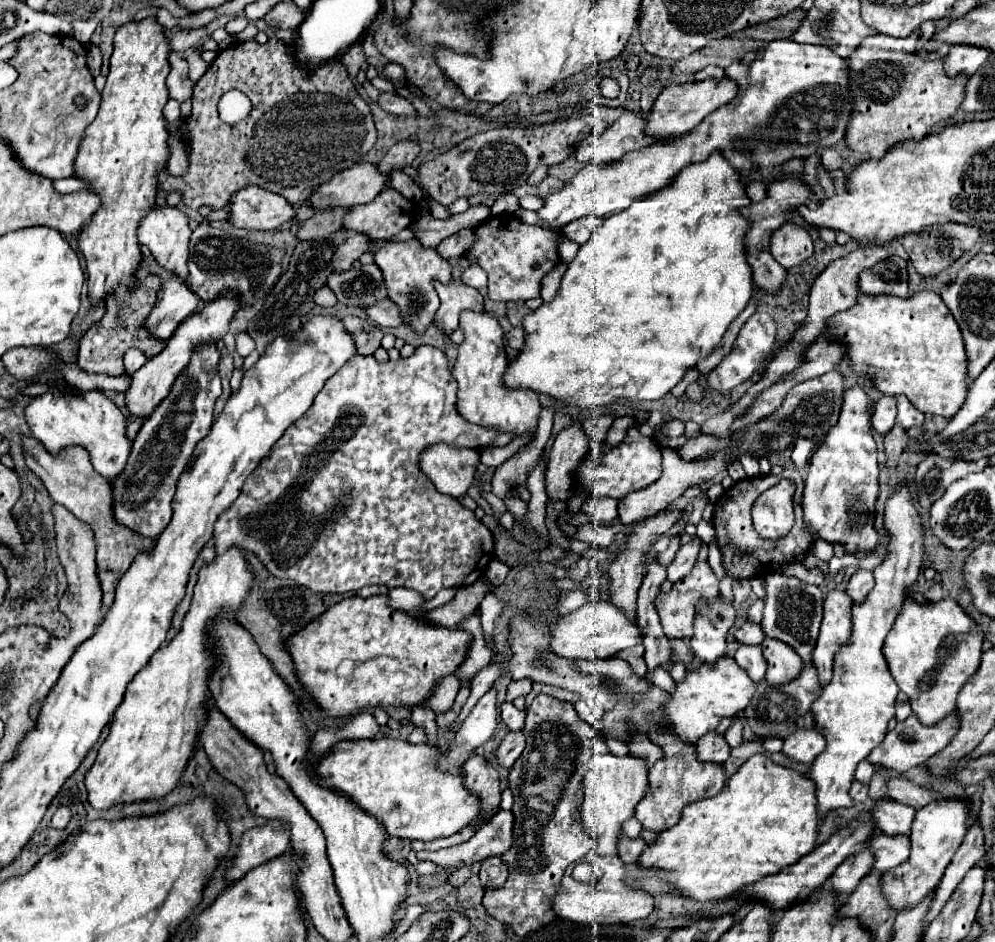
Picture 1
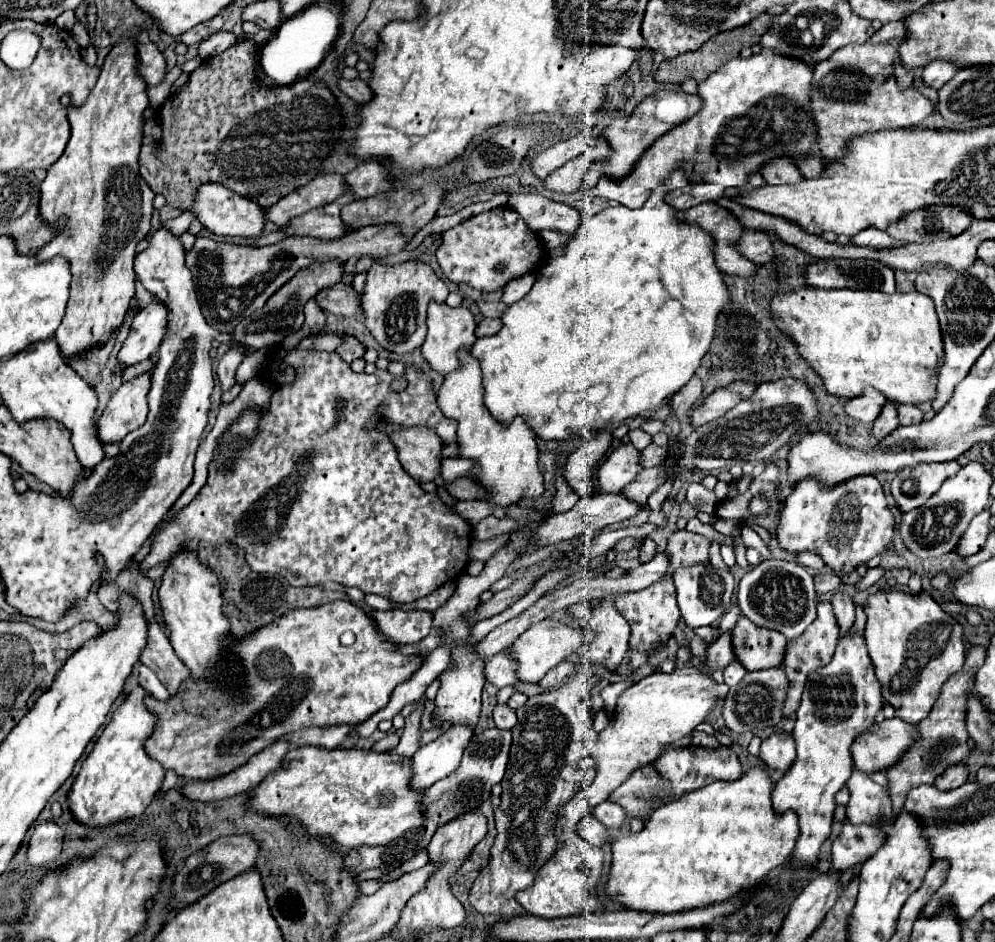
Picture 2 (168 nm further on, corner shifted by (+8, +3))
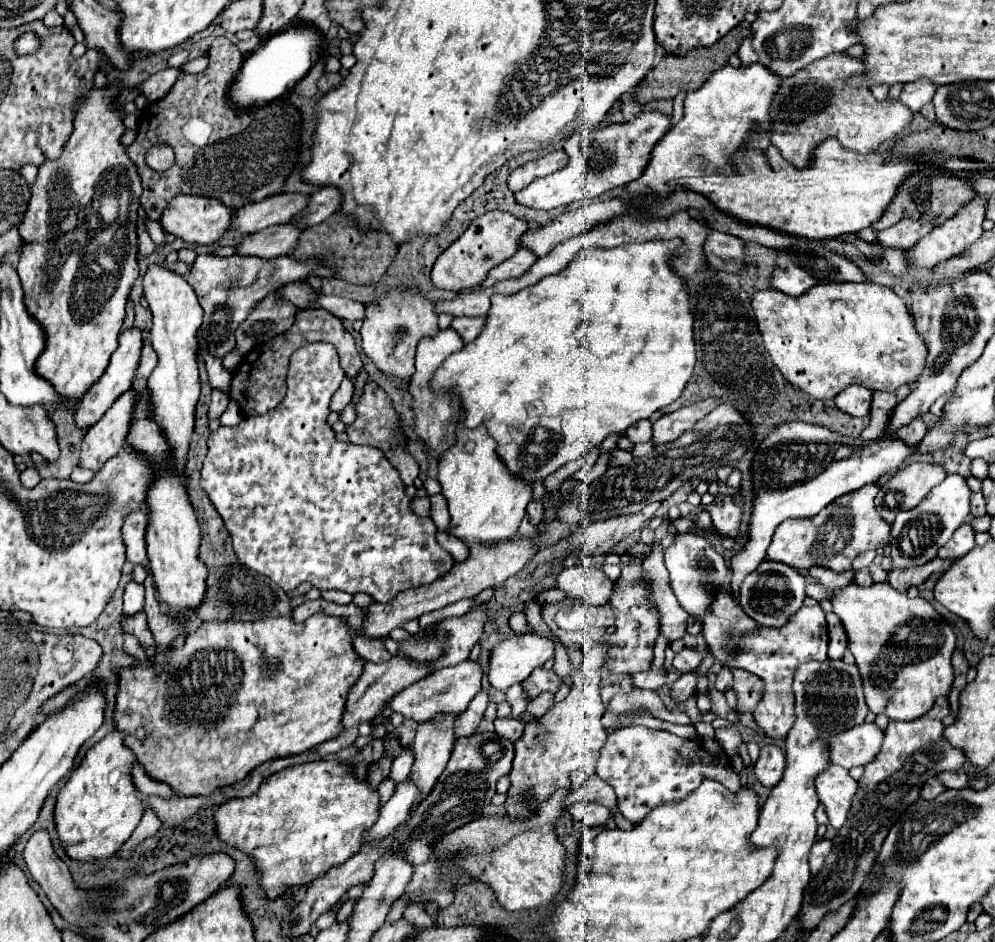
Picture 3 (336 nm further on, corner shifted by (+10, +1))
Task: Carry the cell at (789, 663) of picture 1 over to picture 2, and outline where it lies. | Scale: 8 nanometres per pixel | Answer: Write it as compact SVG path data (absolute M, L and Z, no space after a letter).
M745 616L731 630L731 644L735 658L747 670L765 670L773 666L781 666L787 638L781 632L759 628L751 624Z

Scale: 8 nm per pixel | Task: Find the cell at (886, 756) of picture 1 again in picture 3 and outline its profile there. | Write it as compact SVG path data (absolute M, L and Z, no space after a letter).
M863 722L845 734L837 734L837 738L833 738L833 764L847 770L853 766L867 766L879 754L883 738L885 732L875 722Z

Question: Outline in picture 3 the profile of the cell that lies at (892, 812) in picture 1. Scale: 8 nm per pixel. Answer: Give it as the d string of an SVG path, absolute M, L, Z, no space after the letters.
M833 764L825 774L817 776L815 788L821 804L825 804L827 808L829 824L839 830L847 820L853 794L857 792L859 782L849 776L849 770Z

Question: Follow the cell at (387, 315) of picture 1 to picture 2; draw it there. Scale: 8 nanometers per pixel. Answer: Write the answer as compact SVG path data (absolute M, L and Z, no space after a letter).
M337 282L331 288L323 288L315 294L315 302L319 304L321 310L327 310L331 314L341 314L341 316L353 316L361 312L359 298L355 290L343 282Z

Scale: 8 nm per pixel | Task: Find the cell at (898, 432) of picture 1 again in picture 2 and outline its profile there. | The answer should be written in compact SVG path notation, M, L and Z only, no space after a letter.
M887 400L887 404L883 406L883 412L877 416L877 420L873 424L873 436L877 440L881 440L889 432L893 432L895 428L899 428L899 420L897 420L897 412L895 412L895 402Z

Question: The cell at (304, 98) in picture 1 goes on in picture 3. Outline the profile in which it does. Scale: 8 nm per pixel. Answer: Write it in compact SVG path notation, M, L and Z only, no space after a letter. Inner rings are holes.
M215 38L209 52L209 68L203 74L181 74L165 98L149 104L141 112L137 140L127 152L135 166L139 162L143 182L141 206L151 220L159 220L171 198L179 194L213 196L229 208L239 210L283 192L285 180L299 162L303 118L291 102L271 102L255 110L243 110L231 104L229 88L241 64L241 50L229 38ZM191 118L201 118L211 124L211 136L205 146L185 136L185 124ZM161 142L173 146L175 164L165 172L155 172L145 164L143 156L151 146Z

